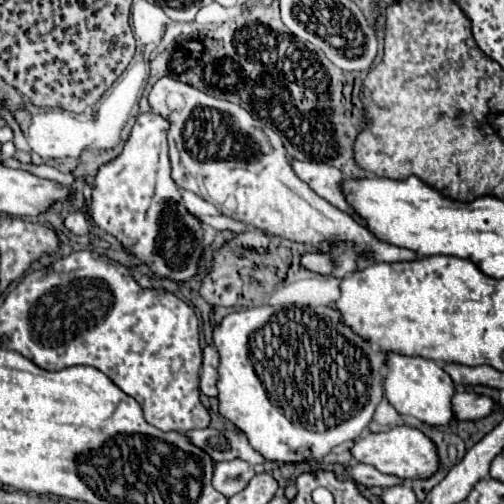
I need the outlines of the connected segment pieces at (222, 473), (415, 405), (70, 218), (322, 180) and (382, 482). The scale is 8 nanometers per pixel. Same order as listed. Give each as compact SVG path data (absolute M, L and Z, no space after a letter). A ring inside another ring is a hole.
M240 459L222 461L222 463L216 463L212 483L214 483L214 489L220 491L224 497L232 497L240 493L240 489L244 489L254 475L256 473L252 465L248 465L246 461L240 461Z
M388 353L388 375L384 377L384 391L388 401L396 407L400 415L416 417L422 423L440 427L454 421L452 411L452 397L456 393L456 385L452 377L438 367L438 363L424 359L424 357L408 357L408 355L394 355Z
M72 211L66 215L64 219L64 225L76 233L76 235L86 235L88 233L88 223L86 223L86 217L80 213L80 211Z
M290 157L290 163L292 163L292 169L294 173L304 181L308 183L308 187L324 197L328 203L332 203L334 207L338 207L340 211L346 211L350 213L360 225L364 225L364 221L360 221L360 217L356 217L356 213L352 213L350 205L344 201L344 193L340 193L340 181L344 179L344 175L332 167L332 165L324 165L324 163L310 163L310 161L298 161L294 157Z
M356 463L356 465L348 465L346 473L360 485L366 487L394 487L394 485L402 485L402 479L394 477L394 475L384 475L378 469L372 469L372 465L364 465L364 463Z

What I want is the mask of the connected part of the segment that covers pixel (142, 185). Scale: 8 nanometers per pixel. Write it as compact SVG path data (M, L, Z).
M156 113L138 115L122 153L102 165L92 187L92 219L114 235L126 253L144 261L156 277L184 283L198 275L204 253L202 223L184 207L178 185L172 179L168 159L168 121Z

